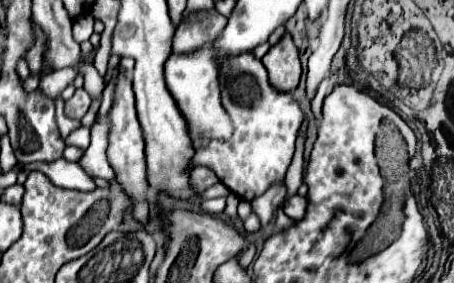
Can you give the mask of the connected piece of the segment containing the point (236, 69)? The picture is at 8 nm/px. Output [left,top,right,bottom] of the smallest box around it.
[193,52,303,202]

